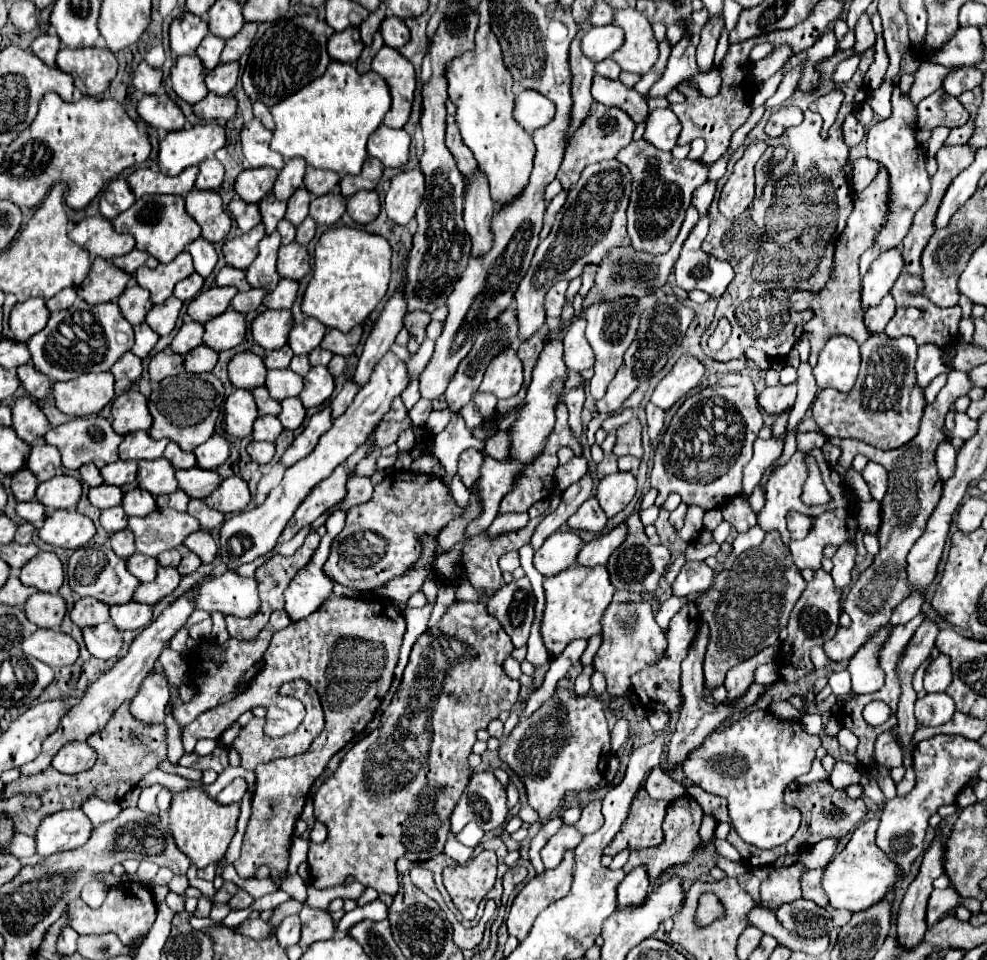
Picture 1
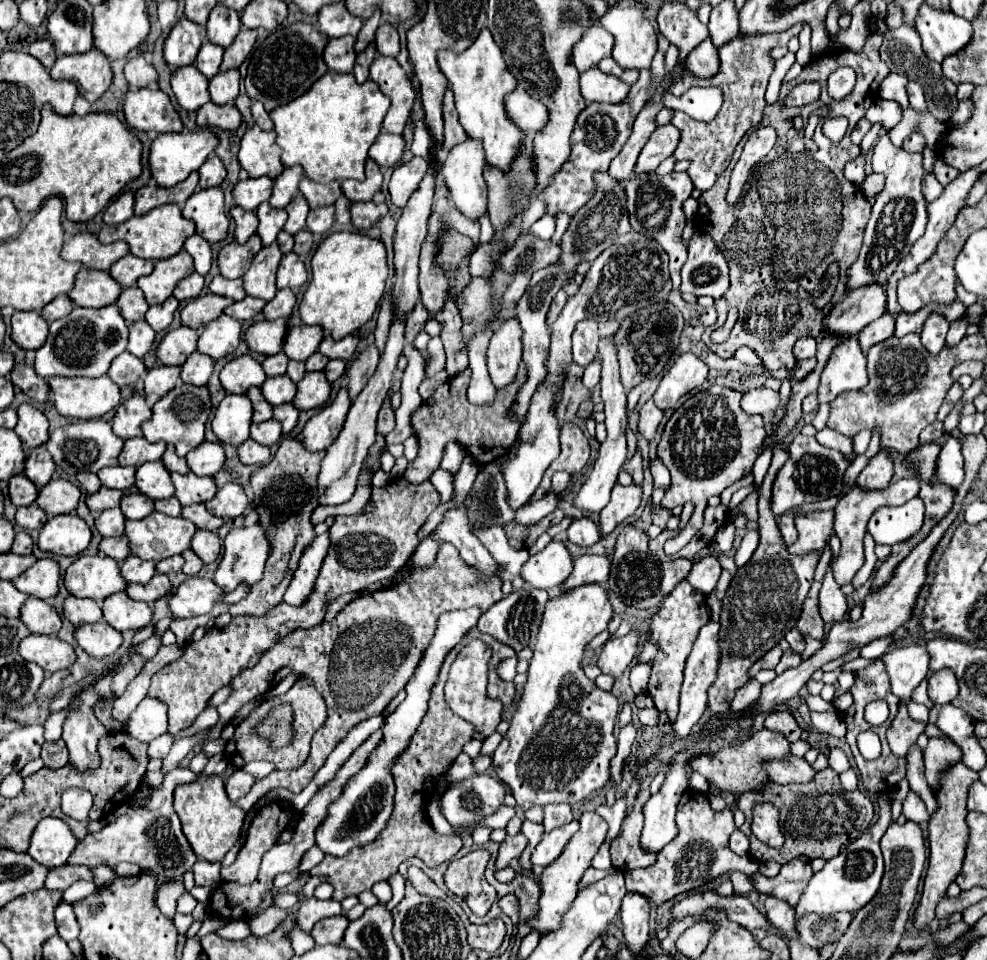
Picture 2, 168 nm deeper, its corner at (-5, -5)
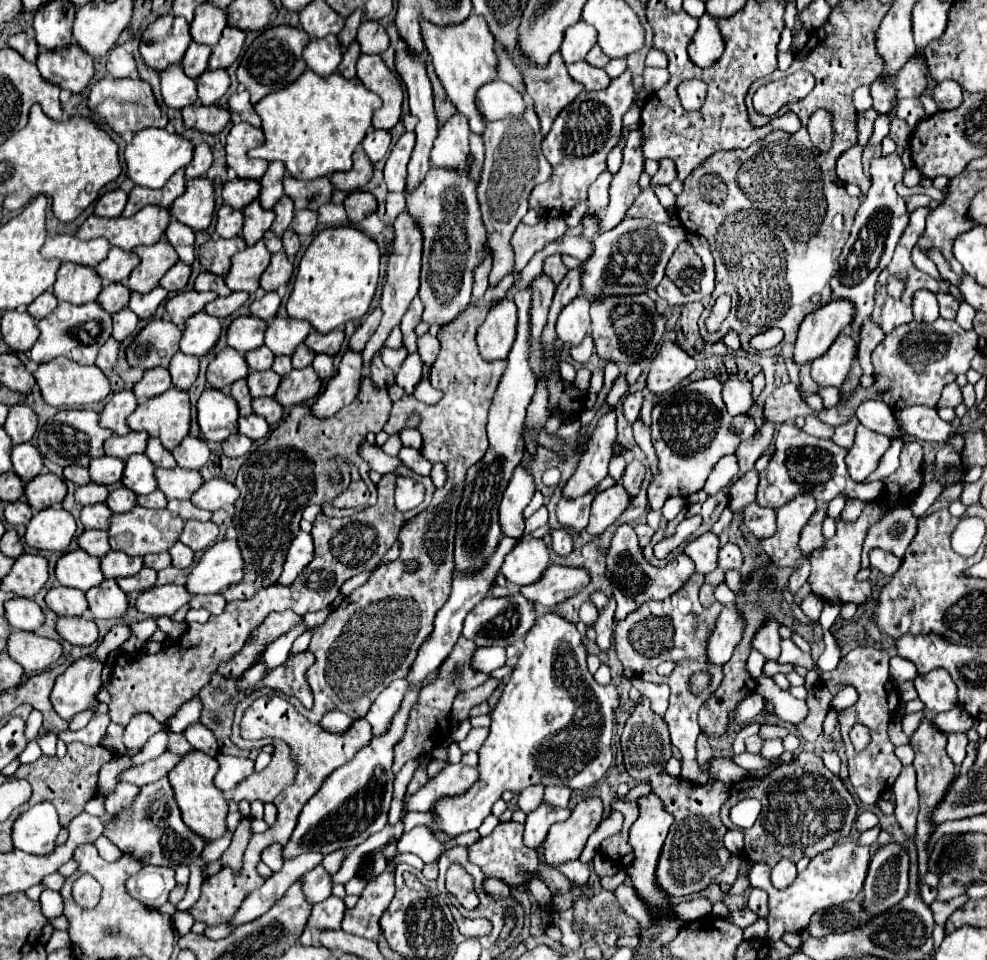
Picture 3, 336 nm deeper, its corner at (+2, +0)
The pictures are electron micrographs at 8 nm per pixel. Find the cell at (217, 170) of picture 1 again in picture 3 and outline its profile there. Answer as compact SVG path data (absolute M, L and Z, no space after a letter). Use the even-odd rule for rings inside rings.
M201 143L195 147L195 155L193 161L189 163L189 167L185 167L185 179L197 179L197 177L205 177L209 167L213 165L213 155L211 155L211 147L207 143Z

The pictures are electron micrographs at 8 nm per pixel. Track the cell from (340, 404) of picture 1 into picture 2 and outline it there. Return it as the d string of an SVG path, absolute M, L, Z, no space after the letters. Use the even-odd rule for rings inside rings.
M368 346L352 362L352 366L348 370L348 392L350 392L352 400L360 394L360 388L364 388L364 384L368 382L368 378L372 376L372 372L376 370L378 358L380 358L378 348L376 346Z

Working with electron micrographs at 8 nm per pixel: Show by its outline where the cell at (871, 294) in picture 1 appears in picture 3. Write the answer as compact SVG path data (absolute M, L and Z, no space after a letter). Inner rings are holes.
M839 299L829 301L825 307L809 313L797 333L795 341L795 363L803 365L821 357L837 335L853 321L853 307Z

